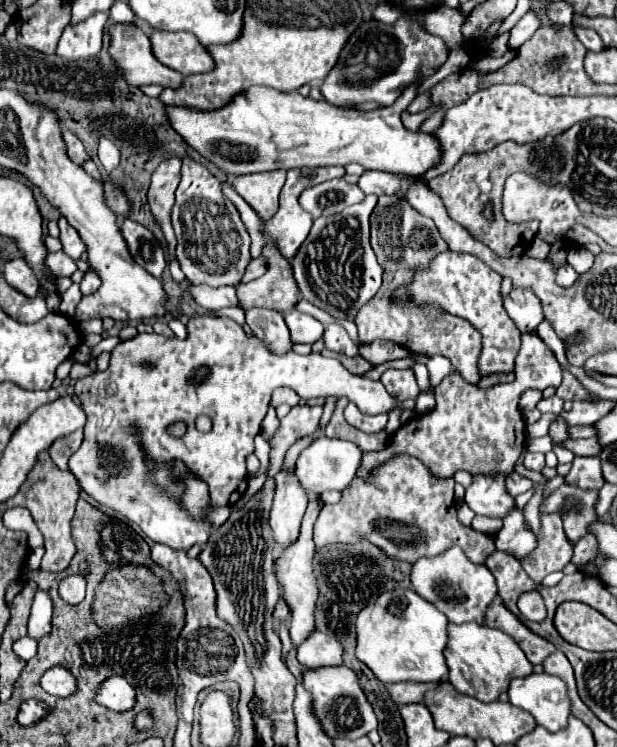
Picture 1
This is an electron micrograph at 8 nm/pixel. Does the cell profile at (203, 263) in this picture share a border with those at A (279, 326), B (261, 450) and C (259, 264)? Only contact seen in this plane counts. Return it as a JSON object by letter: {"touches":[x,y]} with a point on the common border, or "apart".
{"A":"apart","B":"apart","C":{"touches":[245,270]}}

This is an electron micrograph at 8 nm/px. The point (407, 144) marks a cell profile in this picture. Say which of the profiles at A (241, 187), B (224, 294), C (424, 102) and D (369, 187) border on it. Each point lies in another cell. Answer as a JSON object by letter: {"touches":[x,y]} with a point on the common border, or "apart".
{"A":{"touches":[258,172]},"B":"apart","C":{"touches":[410,103]},"D":{"touches":[384,171]}}

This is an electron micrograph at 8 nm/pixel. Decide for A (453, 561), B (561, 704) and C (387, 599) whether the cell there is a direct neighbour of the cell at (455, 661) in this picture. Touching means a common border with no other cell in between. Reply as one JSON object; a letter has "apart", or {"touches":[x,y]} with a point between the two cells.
{"A":{"touches":[466,622]},"B":{"touches":[517,677]},"C":{"touches":[443,650]}}

